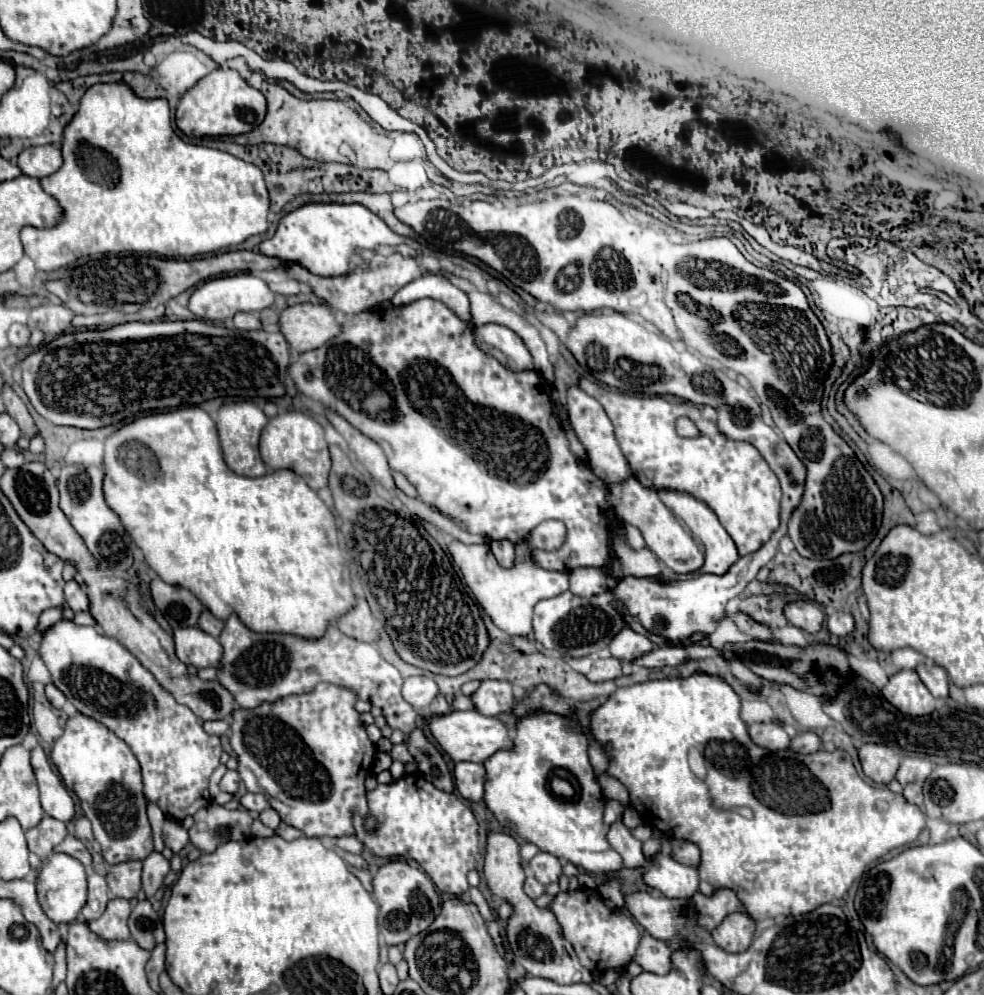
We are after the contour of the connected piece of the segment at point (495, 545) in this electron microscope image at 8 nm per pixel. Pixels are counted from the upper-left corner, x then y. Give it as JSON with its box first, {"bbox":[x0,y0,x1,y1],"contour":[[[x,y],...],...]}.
{"bbox":[489,540,515,566],"contour":[[[491,540],[489,542],[495,558],[499,560],[501,566],[513,566],[515,560],[515,550],[513,550],[513,542],[511,540]]]}

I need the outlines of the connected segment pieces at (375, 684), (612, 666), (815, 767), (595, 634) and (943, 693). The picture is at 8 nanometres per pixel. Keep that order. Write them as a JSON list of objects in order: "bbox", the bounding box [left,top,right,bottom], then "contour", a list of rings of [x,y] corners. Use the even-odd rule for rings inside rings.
[{"bbox":[217,614,417,744],"contour":[[[231,614],[219,636],[223,656],[217,666],[217,680],[227,688],[241,708],[259,706],[259,702],[275,702],[289,694],[303,694],[313,690],[317,682],[331,682],[347,686],[359,694],[361,700],[371,700],[385,714],[393,730],[405,734],[405,744],[417,728],[417,712],[401,696],[401,674],[381,658],[373,644],[355,642],[347,638],[335,624],[319,640],[303,640],[289,634],[257,634]]]},{"bbox":[587,656,621,682],"contour":[[[611,656],[595,660],[591,672],[587,674],[587,678],[591,682],[607,682],[607,680],[615,680],[619,676],[621,676],[621,662]]]},{"bbox":[591,674,925,920],"contour":[[[693,674],[691,678],[643,682],[643,684],[635,684],[629,688],[619,688],[615,694],[611,694],[611,698],[591,714],[591,732],[599,742],[609,742],[613,746],[613,750],[611,750],[613,762],[609,766],[609,774],[613,778],[617,778],[629,790],[631,804],[639,812],[641,820],[645,824],[649,824],[651,828],[659,828],[661,832],[665,832],[673,838],[697,844],[701,848],[701,866],[699,866],[701,880],[709,882],[717,890],[729,888],[729,890],[737,892],[737,898],[745,906],[745,912],[751,914],[755,920],[775,918],[779,914],[785,914],[785,916],[807,914],[821,904],[843,898],[847,894],[847,890],[851,888],[851,884],[863,876],[865,868],[873,860],[885,856],[893,848],[911,844],[919,836],[919,832],[925,828],[925,816],[921,814],[921,810],[917,806],[911,806],[901,794],[893,794],[889,788],[875,788],[875,786],[867,784],[863,778],[859,778],[859,774],[851,762],[851,756],[845,750],[833,750],[833,752],[817,750],[813,754],[803,756],[803,754],[795,754],[791,750],[781,750],[781,752],[771,754],[769,750],[757,746],[747,734],[745,722],[739,718],[739,706],[741,706],[739,696],[721,678]],[[691,748],[697,748],[703,756],[713,756],[713,764],[705,762],[707,776],[703,780],[697,778],[689,768],[687,754]]]},{"bbox":[533,576,627,656],"contour":[[[609,576],[605,580],[605,592],[581,598],[573,592],[563,592],[555,598],[541,600],[535,606],[533,614],[533,632],[535,640],[541,642],[547,650],[553,650],[561,656],[587,656],[587,654],[601,654],[605,648],[609,648],[611,640],[627,628],[623,604],[615,598],[617,580]]]},{"bbox":[915,664,947,698],"contour":[[[917,664],[915,672],[919,674],[921,682],[929,688],[929,692],[937,698],[947,698],[947,672],[939,666],[927,666],[927,664]]]}]

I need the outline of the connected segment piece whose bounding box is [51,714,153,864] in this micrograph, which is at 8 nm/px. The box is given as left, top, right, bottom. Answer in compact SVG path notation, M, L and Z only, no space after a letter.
M77 714L67 720L63 736L55 740L51 760L63 784L79 796L81 808L93 824L95 840L101 844L101 854L107 864L143 860L151 854L153 836L145 814L147 800L141 790L141 768L135 754L121 738L93 718Z

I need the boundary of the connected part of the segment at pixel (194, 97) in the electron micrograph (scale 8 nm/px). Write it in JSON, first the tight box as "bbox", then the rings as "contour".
{"bbox":[175,68,267,136],"contour":[[[217,68],[187,90],[177,106],[175,122],[187,136],[237,136],[257,128],[265,112],[267,98],[261,90],[249,86],[237,70]]]}

